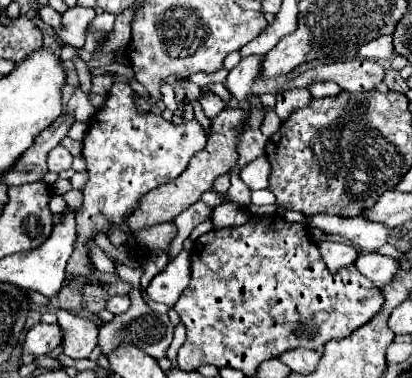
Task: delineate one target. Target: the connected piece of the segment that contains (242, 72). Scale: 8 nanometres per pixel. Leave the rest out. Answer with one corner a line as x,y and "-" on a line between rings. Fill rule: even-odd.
251,54
247,58
241,58
241,62
229,72
225,86
233,94
235,100
247,100
253,82
263,70
263,54

